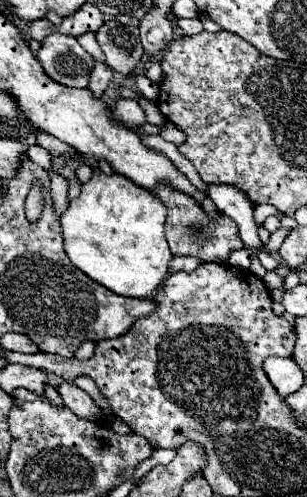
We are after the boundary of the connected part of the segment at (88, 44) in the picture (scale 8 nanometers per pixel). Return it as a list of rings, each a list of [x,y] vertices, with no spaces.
[[[87,32],[85,36],[79,36],[77,40],[79,40],[79,44],[81,44],[97,62],[105,62],[105,56],[103,56],[103,52],[101,52],[101,48],[99,48],[93,32]]]

